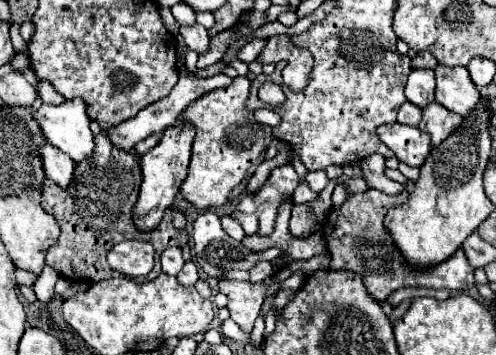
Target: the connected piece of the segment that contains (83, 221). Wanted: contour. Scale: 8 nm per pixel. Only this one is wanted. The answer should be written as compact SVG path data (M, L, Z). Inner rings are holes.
M98 133L94 137L94 143L96 155L92 155L88 163L78 163L72 187L56 187L56 183L52 183L50 179L46 179L42 187L42 207L58 219L62 231L56 245L48 249L46 265L50 265L68 281L98 283L102 279L116 277L118 273L108 267L106 255L108 247L114 247L124 239L138 239L138 235L148 235L150 241L188 241L188 231L176 229L172 223L172 207L164 211L164 219L156 229L148 233L136 229L132 211L138 201L138 191L142 183L138 161L130 153L114 147L104 133Z

